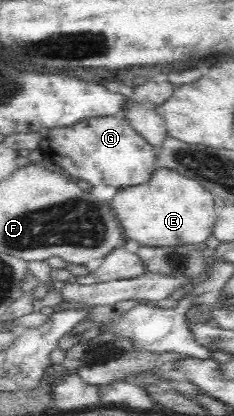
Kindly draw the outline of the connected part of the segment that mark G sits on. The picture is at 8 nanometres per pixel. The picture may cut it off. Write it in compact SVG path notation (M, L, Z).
M103 116L80 121L69 127L54 127L38 143L43 154L53 154L51 160L68 172L73 181L85 180L91 186L115 186L117 189L143 184L151 178L156 152L123 116Z

